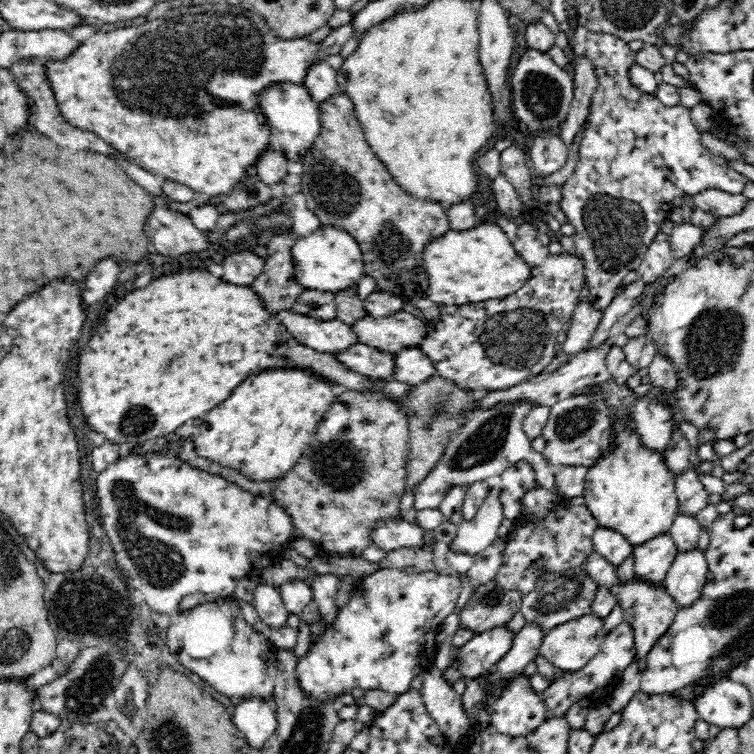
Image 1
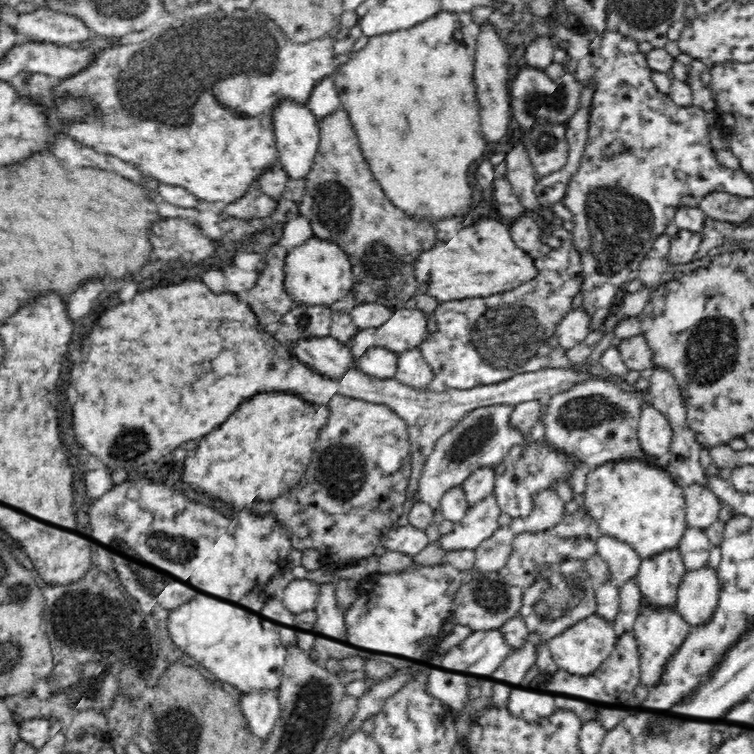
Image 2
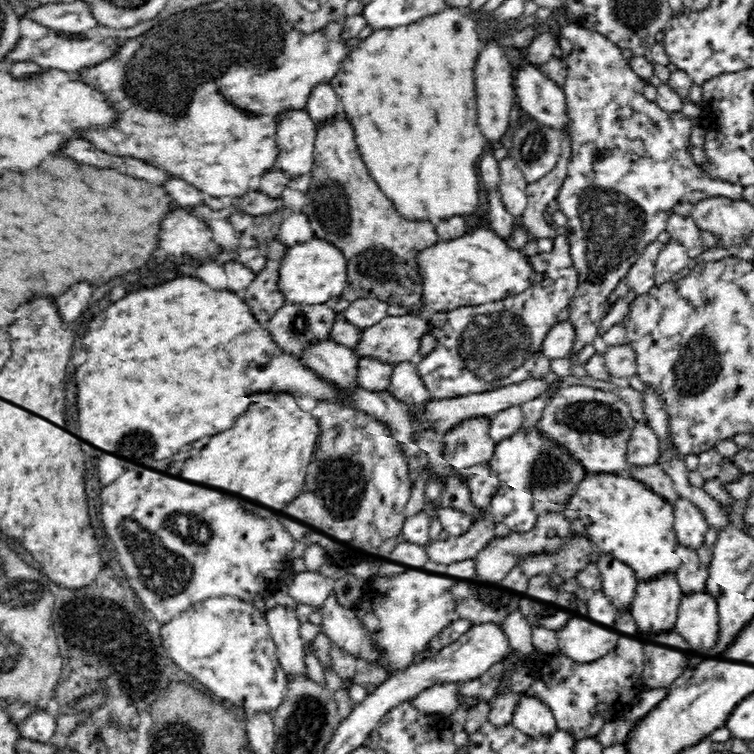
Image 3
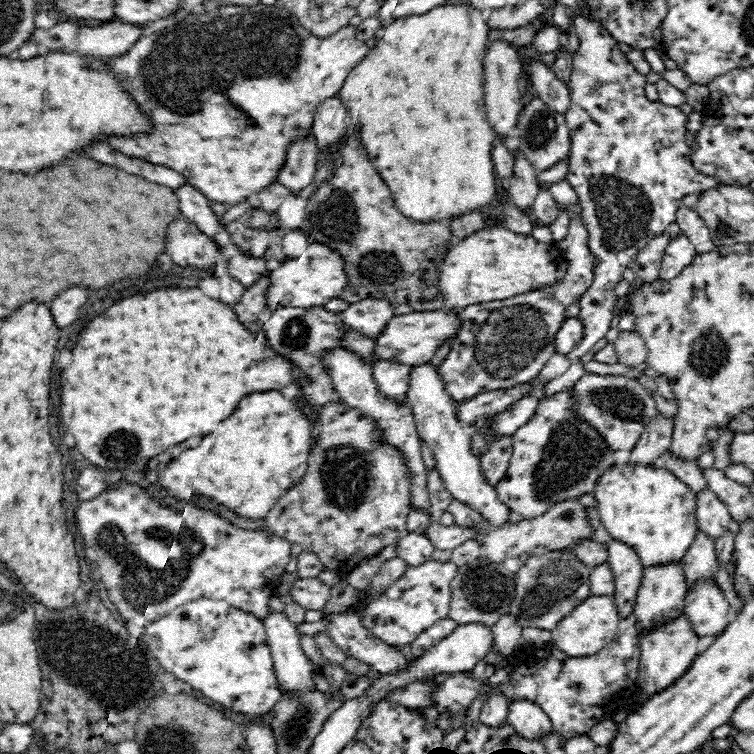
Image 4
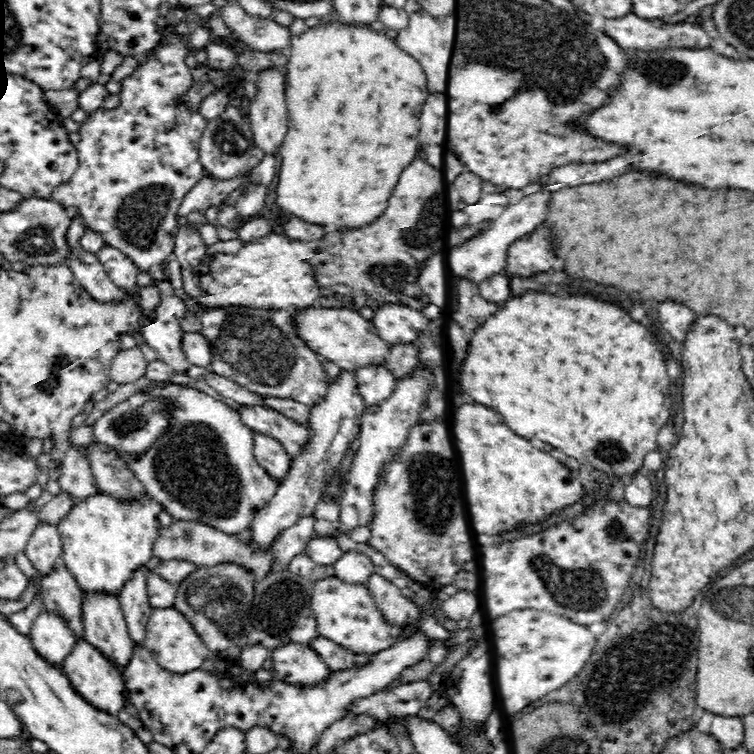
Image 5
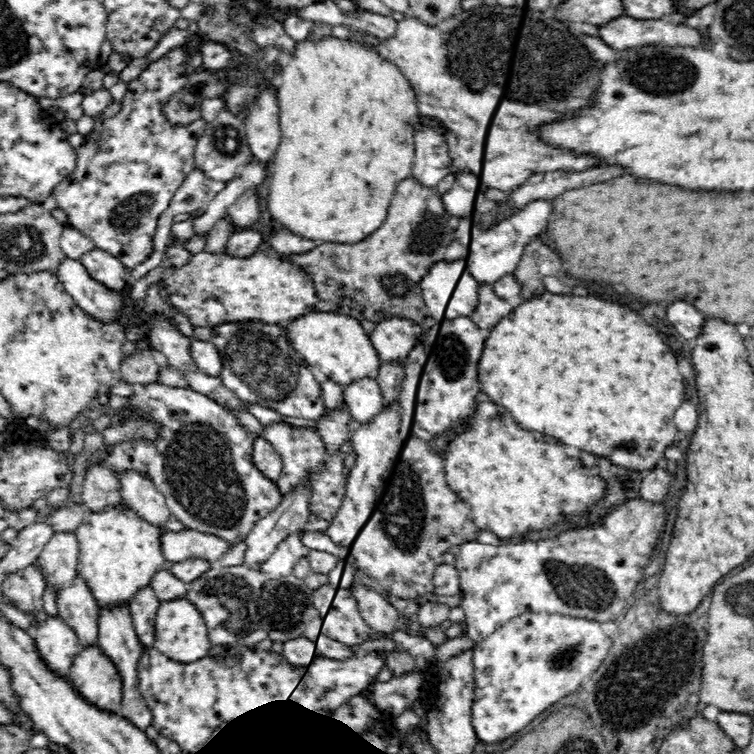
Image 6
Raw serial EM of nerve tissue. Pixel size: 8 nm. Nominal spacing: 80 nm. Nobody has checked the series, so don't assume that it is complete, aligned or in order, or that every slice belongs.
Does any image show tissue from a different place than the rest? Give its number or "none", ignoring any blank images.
none

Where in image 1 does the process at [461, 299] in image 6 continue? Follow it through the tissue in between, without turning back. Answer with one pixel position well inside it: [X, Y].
[329, 262]

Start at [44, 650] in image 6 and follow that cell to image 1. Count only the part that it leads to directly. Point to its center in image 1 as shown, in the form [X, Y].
[686, 579]

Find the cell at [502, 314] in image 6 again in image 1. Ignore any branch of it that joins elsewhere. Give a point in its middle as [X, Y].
[275, 283]

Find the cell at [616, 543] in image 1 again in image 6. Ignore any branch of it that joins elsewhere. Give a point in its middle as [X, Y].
[142, 608]

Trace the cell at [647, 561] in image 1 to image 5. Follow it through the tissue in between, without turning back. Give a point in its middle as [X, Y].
[105, 630]

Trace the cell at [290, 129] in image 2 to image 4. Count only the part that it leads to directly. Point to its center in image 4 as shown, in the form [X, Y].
[298, 173]

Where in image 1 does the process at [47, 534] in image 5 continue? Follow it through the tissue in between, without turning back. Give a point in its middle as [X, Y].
[693, 498]

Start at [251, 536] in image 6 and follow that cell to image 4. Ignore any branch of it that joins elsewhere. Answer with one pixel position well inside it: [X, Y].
[436, 413]

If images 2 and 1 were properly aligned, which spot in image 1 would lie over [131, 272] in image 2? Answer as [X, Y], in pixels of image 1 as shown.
[136, 267]

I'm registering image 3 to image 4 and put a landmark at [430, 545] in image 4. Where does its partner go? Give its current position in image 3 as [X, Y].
[426, 562]

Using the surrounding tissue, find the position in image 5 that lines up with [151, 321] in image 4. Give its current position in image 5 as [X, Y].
[580, 322]

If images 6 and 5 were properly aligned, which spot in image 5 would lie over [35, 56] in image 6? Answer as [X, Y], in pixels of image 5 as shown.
[35, 51]

